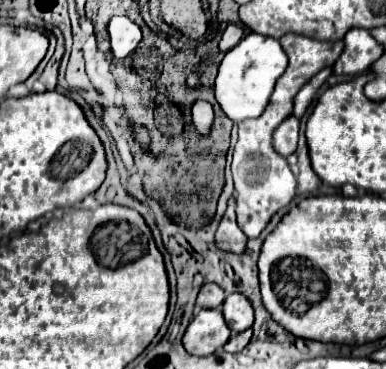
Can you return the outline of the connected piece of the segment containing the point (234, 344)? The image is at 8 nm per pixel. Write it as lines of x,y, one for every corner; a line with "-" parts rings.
251,330
233,334
233,336
229,338
229,342
223,346
223,350
225,350
225,352
241,352
241,350
247,346
249,340
251,340

